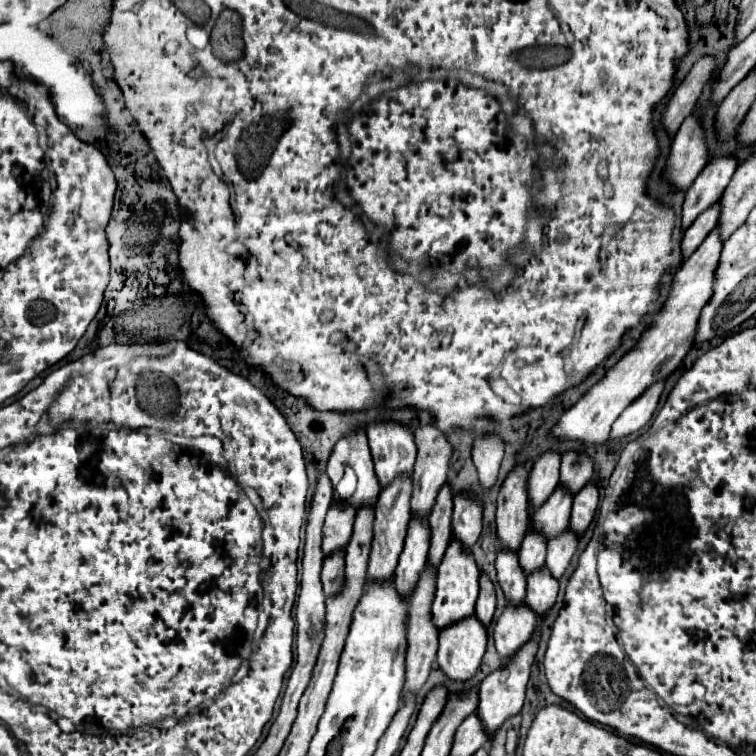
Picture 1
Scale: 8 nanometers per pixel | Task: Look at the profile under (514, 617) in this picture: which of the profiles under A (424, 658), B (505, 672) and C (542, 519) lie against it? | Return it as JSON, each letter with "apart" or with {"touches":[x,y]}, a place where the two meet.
{"A":"apart","B":{"touches":[523,645]},"C":"apart"}

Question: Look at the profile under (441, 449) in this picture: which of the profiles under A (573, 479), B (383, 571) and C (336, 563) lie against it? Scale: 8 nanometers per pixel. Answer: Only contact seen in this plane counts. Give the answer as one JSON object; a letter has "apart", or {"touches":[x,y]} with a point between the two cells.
{"A":"apart","B":{"touches":[410,497]},"C":"apart"}

